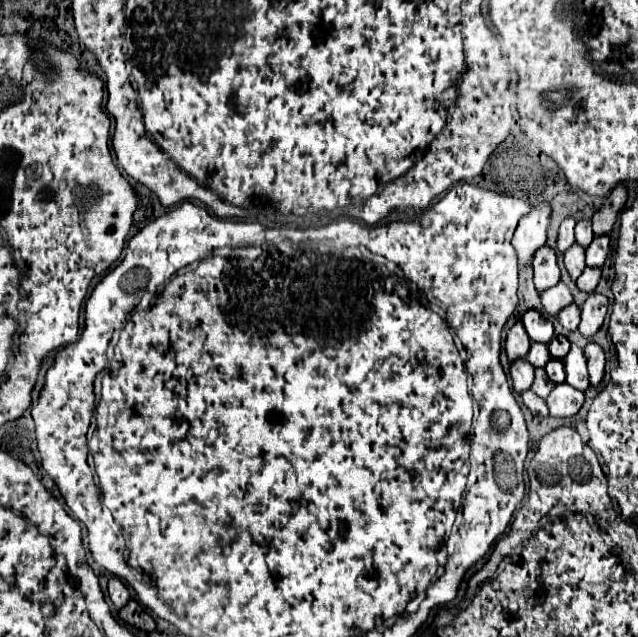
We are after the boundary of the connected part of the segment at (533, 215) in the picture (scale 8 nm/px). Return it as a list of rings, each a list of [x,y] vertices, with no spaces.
[[[539,204],[527,216],[521,218],[513,236],[513,248],[517,252],[519,266],[529,266],[533,262],[535,252],[545,244],[549,214],[551,208],[547,204]]]

